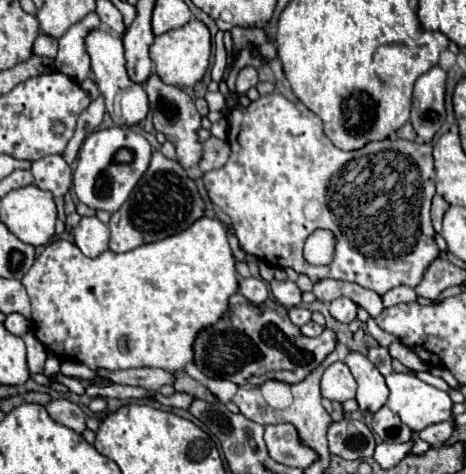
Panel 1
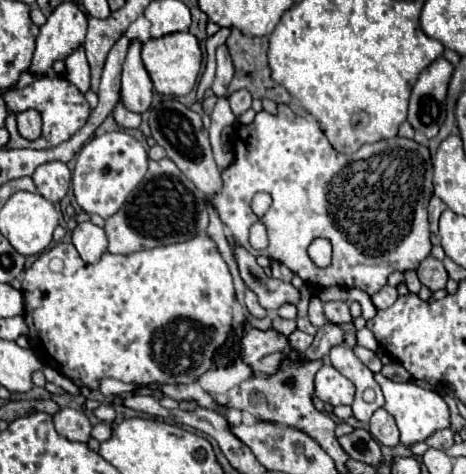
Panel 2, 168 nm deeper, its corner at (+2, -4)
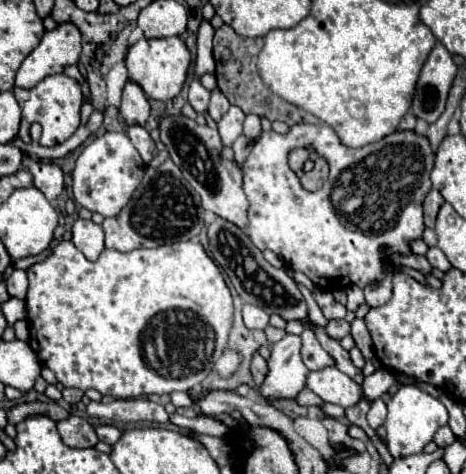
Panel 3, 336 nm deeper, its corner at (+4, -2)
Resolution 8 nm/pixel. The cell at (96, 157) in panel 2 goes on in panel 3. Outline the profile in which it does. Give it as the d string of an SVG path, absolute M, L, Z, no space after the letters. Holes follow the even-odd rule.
M106 132L98 138L94 138L88 146L84 146L82 154L76 160L76 168L72 174L72 190L74 200L88 208L90 212L98 212L104 218L116 216L126 204L136 186L140 184L140 178L144 174L144 160L130 142L130 138L124 132Z

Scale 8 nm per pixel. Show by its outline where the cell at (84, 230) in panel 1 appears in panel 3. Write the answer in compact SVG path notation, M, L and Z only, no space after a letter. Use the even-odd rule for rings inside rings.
M76 220L72 226L72 242L74 246L88 258L96 260L104 250L104 232L92 220Z

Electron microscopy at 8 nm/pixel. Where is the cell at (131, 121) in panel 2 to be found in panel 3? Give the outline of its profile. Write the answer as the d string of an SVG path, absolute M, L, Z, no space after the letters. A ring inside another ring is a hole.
M138 124L128 126L126 132L128 132L128 138L132 140L132 144L136 146L136 150L142 154L144 162L148 164L148 162L157 155L156 144L152 138L150 138L150 134L148 134L142 126L138 126Z

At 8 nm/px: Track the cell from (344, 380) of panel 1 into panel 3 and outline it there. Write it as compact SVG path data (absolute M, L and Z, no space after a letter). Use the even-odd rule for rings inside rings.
M328 366L324 370L308 372L306 386L314 394L318 394L324 402L340 404L344 408L354 406L362 396L360 386L350 376L340 372L336 366Z

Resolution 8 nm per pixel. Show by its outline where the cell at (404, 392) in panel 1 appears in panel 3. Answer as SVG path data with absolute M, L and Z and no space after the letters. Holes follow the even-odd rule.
M400 386L400 390L388 402L388 420L384 424L390 454L394 458L400 458L422 452L422 448L432 440L436 430L444 424L448 424L448 410L438 398L426 394L418 386Z

